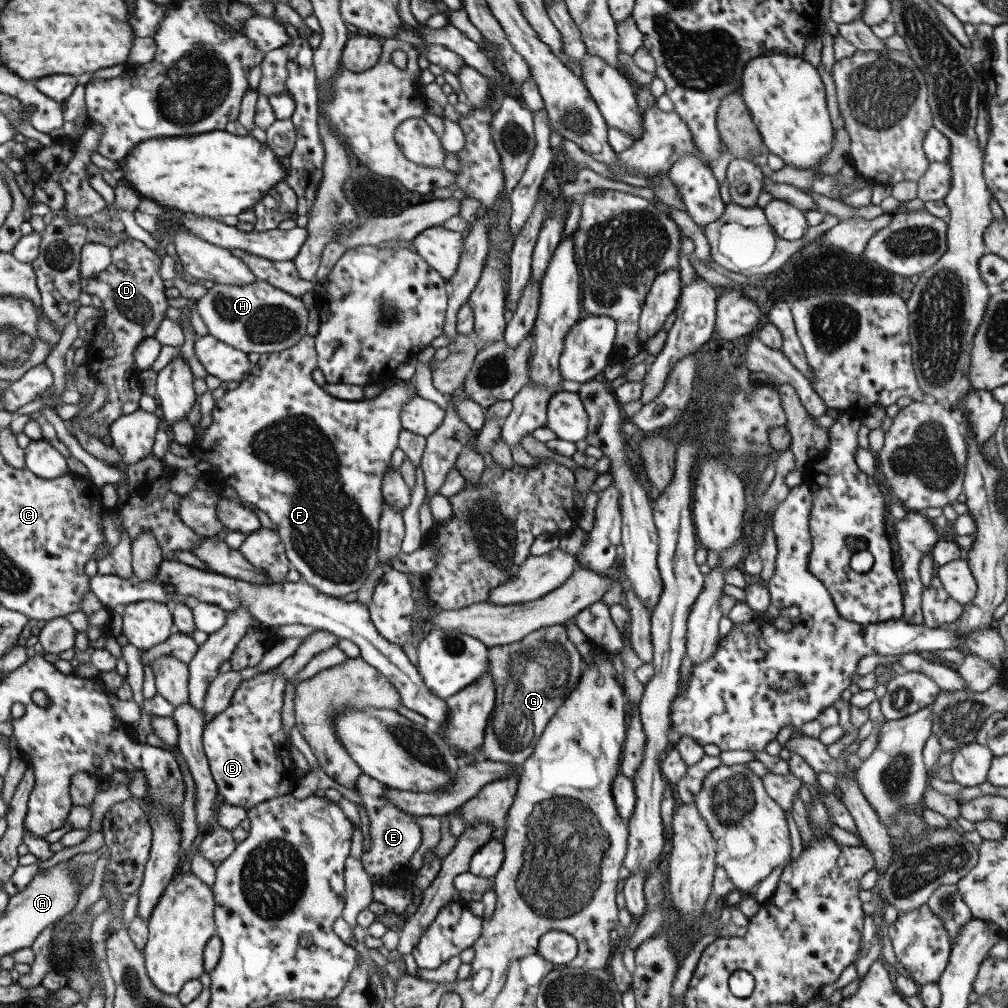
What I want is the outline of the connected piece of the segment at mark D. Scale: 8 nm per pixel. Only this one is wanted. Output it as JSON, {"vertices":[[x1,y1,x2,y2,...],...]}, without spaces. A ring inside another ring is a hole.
{"vertices":[[127,236,124,241,110,248,110,261,111,264,93,278,80,279,80,287,82,290,90,296,92,294,97,296,105,311,105,317,101,319,101,322,103,322,102,330,98,334,92,333,91,340,87,345,86,364,88,372,92,374,95,382,100,382,105,385,107,395,100,408,97,408,97,410,91,412,90,415,78,420,80,431,86,432,98,440,108,435,109,425,117,417,129,414,138,409,138,400,142,392,137,379,139,370,136,369,133,362,134,350,144,338,152,337,155,334,159,323,163,320,164,313,169,307,167,298,163,295,163,291,165,290,163,280,161,280,159,273,157,273,160,265,160,257,147,249,144,243]]}

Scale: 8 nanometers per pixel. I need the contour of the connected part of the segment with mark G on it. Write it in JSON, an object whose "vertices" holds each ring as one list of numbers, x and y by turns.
{"vertices":[[561,625,542,627,518,642,488,648,495,706,489,715,480,756,491,762,520,765,532,752,537,737,580,676,582,659]]}

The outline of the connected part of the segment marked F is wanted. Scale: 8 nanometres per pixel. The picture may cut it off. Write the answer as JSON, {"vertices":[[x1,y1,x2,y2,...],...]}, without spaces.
{"vertices":[[306,334,291,348,259,355,259,360,252,364,249,370,249,376,240,381,235,389,225,391,223,396,214,402,212,413,210,414,212,418,207,428,193,426,195,439,189,445,188,454,195,455,199,460,209,464,210,472,207,472,203,478,218,483,220,486,227,484,227,486,233,488,241,500,253,504,257,510,265,512,267,518,270,518,271,522,275,524,275,531,284,544,287,561,299,573,301,576,300,580,323,595,340,599,350,592,359,590,367,576,373,570,376,570,377,553,379,551,377,549,378,520,382,509,381,479,384,470,389,465,391,452,398,446,398,434,402,429,400,425,402,404,413,398,416,393,415,390,412,390,413,384,409,380,405,380,384,388,373,399,339,400,337,397,331,396,323,387,318,386,311,379,310,371,313,369,317,369,314,337,309,337]]}

